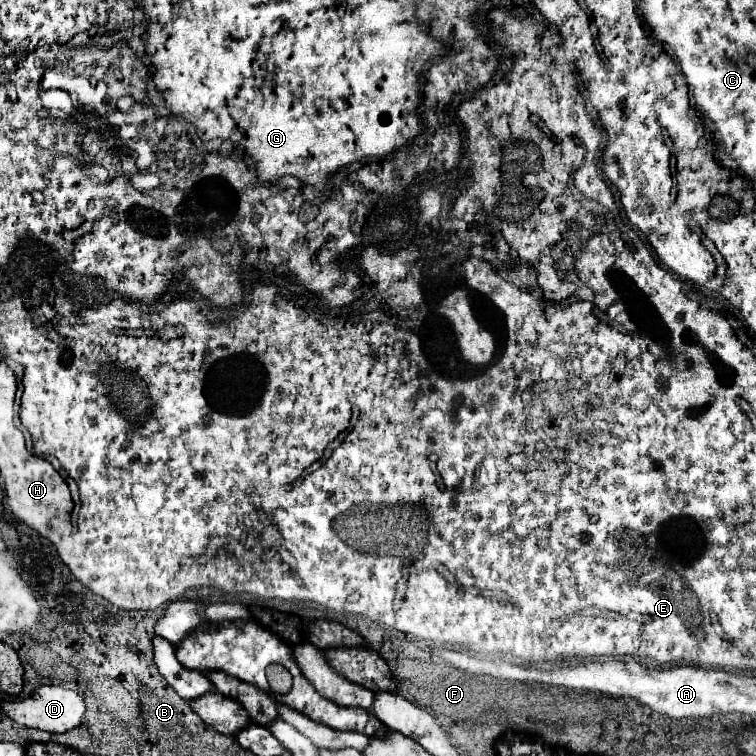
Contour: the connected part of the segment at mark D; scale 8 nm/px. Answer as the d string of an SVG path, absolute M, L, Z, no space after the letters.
M43 685L29 699L23 699L23 701L1 701L1 707L13 721L25 727L33 727L49 733L65 733L79 727L83 723L83 715L87 709L79 693L57 685Z

